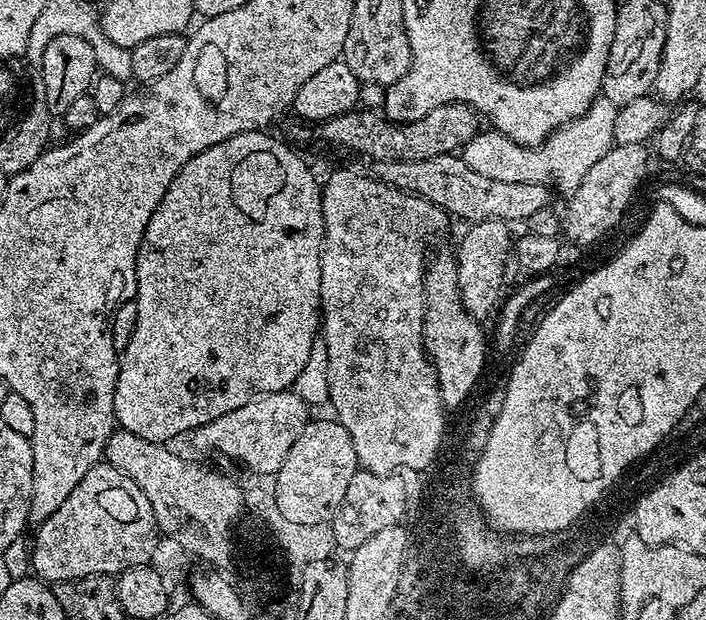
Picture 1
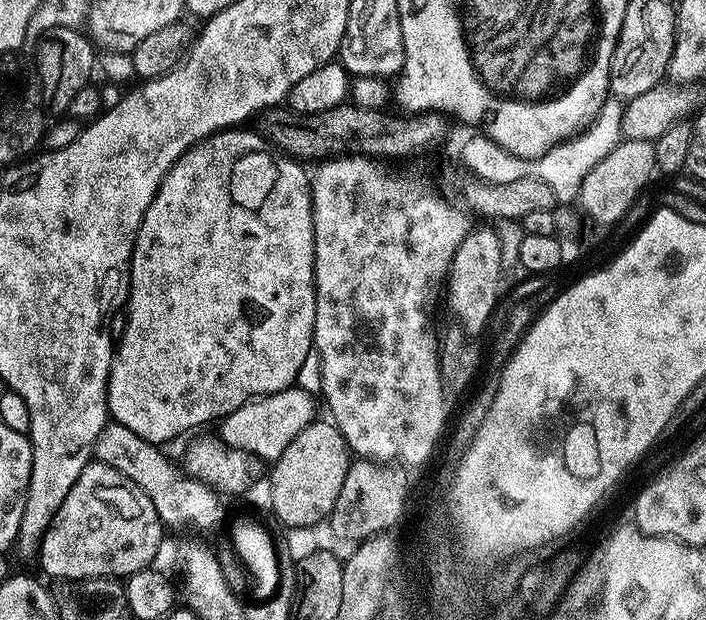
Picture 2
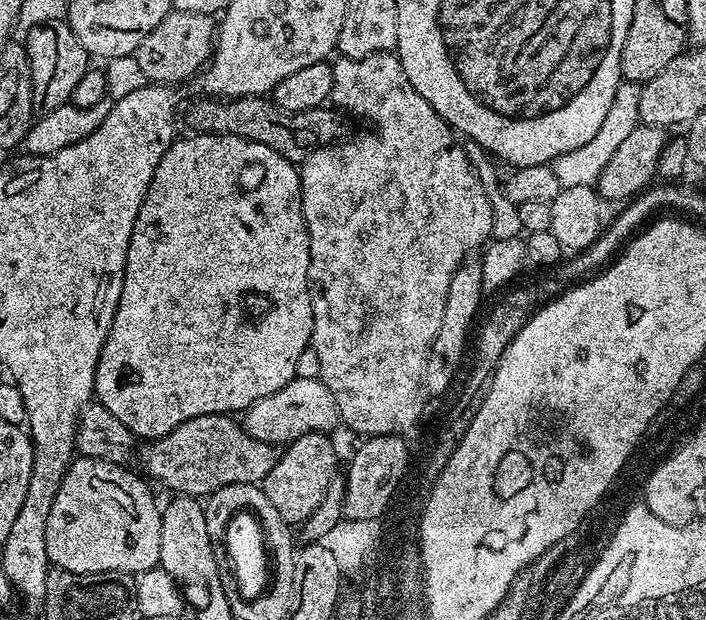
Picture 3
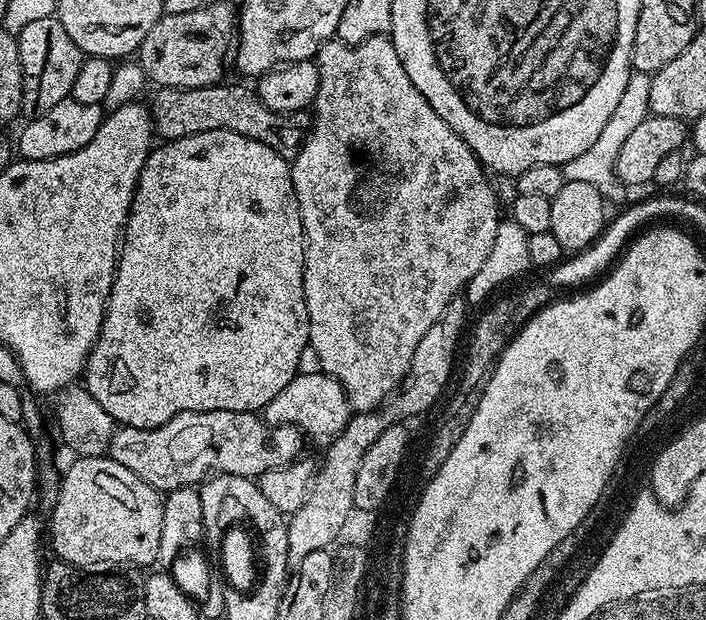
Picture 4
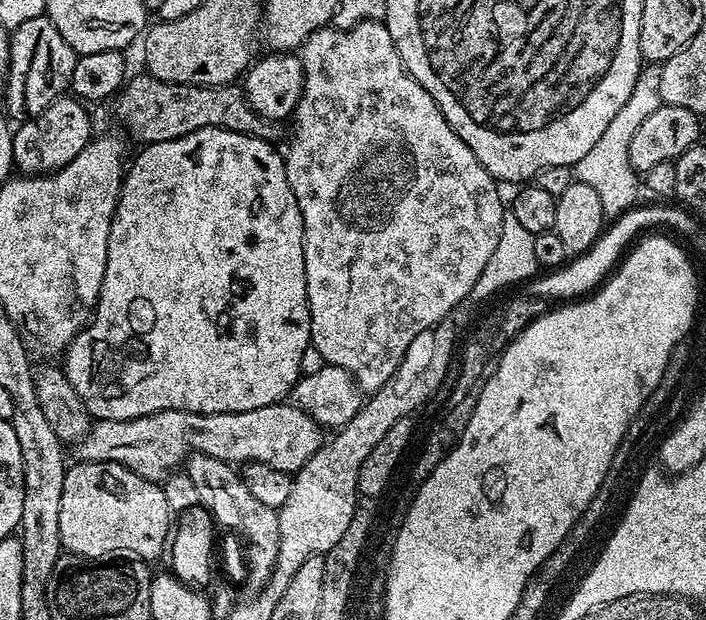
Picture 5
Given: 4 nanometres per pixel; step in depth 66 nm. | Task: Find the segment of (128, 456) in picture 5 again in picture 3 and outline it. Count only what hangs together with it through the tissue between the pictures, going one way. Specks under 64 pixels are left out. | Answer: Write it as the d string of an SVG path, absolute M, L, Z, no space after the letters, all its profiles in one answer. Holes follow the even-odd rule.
M221 414L219 416L199 416L190 418L179 424L170 434L166 434L157 440L147 441L144 449L139 449L138 460L140 464L160 484L173 488L176 494L183 494L188 497L206 498L214 490L218 490L227 484L260 484L274 470L278 462L281 449L275 444L258 442L243 426L236 424L231 415Z

